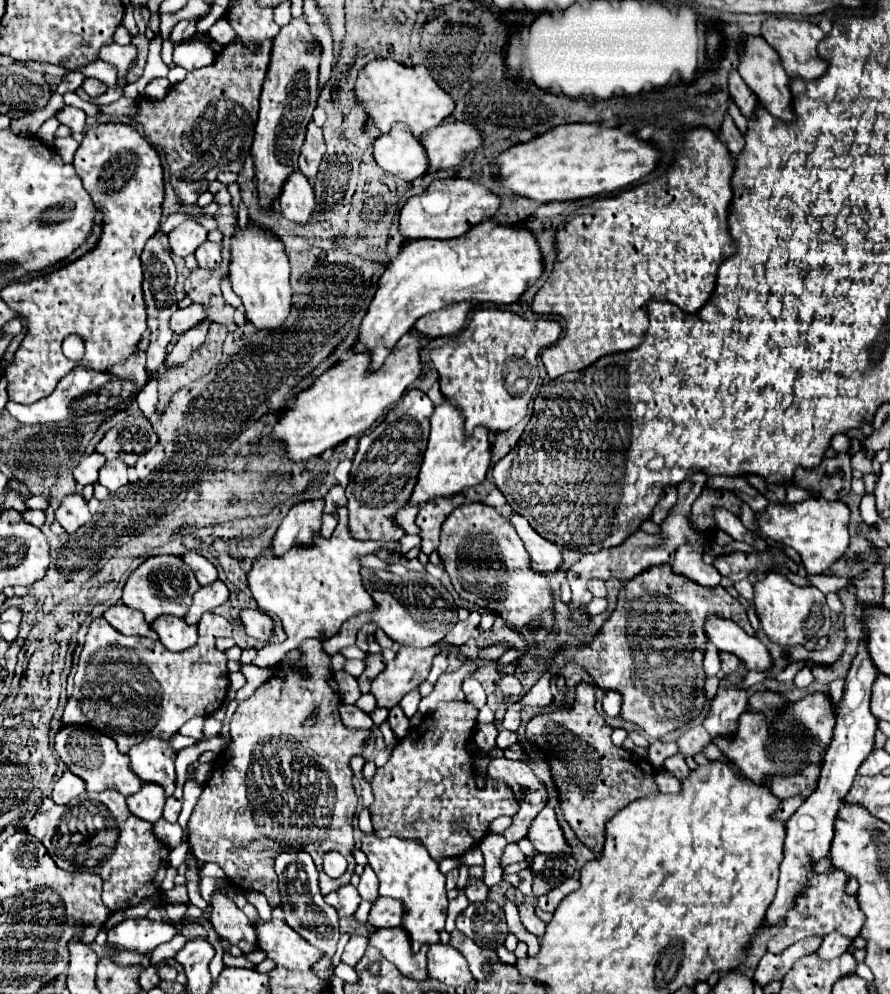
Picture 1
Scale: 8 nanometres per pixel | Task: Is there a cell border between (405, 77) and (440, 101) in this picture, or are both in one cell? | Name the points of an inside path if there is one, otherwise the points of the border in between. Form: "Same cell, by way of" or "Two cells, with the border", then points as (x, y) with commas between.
Same cell, by way of (423, 90)

